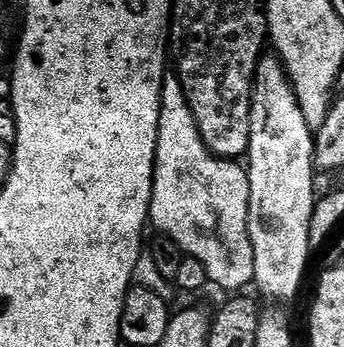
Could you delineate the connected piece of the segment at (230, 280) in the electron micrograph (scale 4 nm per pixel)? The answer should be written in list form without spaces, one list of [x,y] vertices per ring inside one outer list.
[[[175,73],[165,74],[162,85],[162,101],[160,102],[160,112],[158,113],[158,149],[156,150],[156,160],[154,161],[154,185],[152,186],[152,196],[150,197],[150,213],[148,214],[151,226],[157,227],[159,234],[163,238],[174,241],[180,246],[185,256],[194,261],[202,261],[202,266],[206,268],[208,282],[214,288],[221,287],[224,293],[240,293],[251,288],[254,283],[254,245],[250,245],[248,240],[248,206],[250,205],[250,181],[248,172],[239,162],[231,159],[220,159],[206,149],[202,141],[202,133],[198,129],[198,121],[194,121],[194,113],[190,113],[190,101],[186,101],[186,93],[180,84],[180,77]]]

